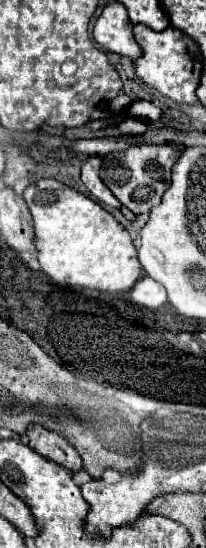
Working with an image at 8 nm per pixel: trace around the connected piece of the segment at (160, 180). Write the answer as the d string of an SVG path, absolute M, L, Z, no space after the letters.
M170 144L158 146L132 146L122 152L112 152L102 158L102 180L110 188L110 192L128 206L134 214L150 212L160 204L162 194L168 190L172 182L172 166L180 158L180 150Z

